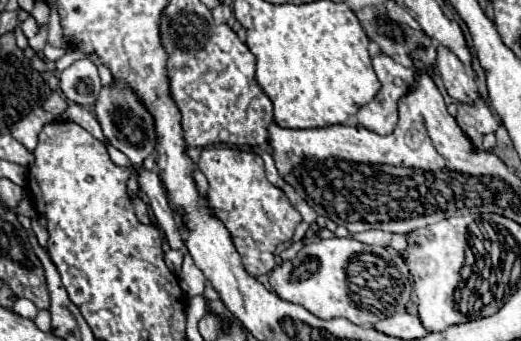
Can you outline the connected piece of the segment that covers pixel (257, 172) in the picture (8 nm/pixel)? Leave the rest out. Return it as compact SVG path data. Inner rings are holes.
M207 147L201 151L197 167L209 179L207 205L211 213L229 229L245 271L251 277L265 275L265 265L275 265L275 247L293 237L295 227L301 223L301 215L289 203L285 193L267 181L263 159L255 153L247 153L237 147Z

